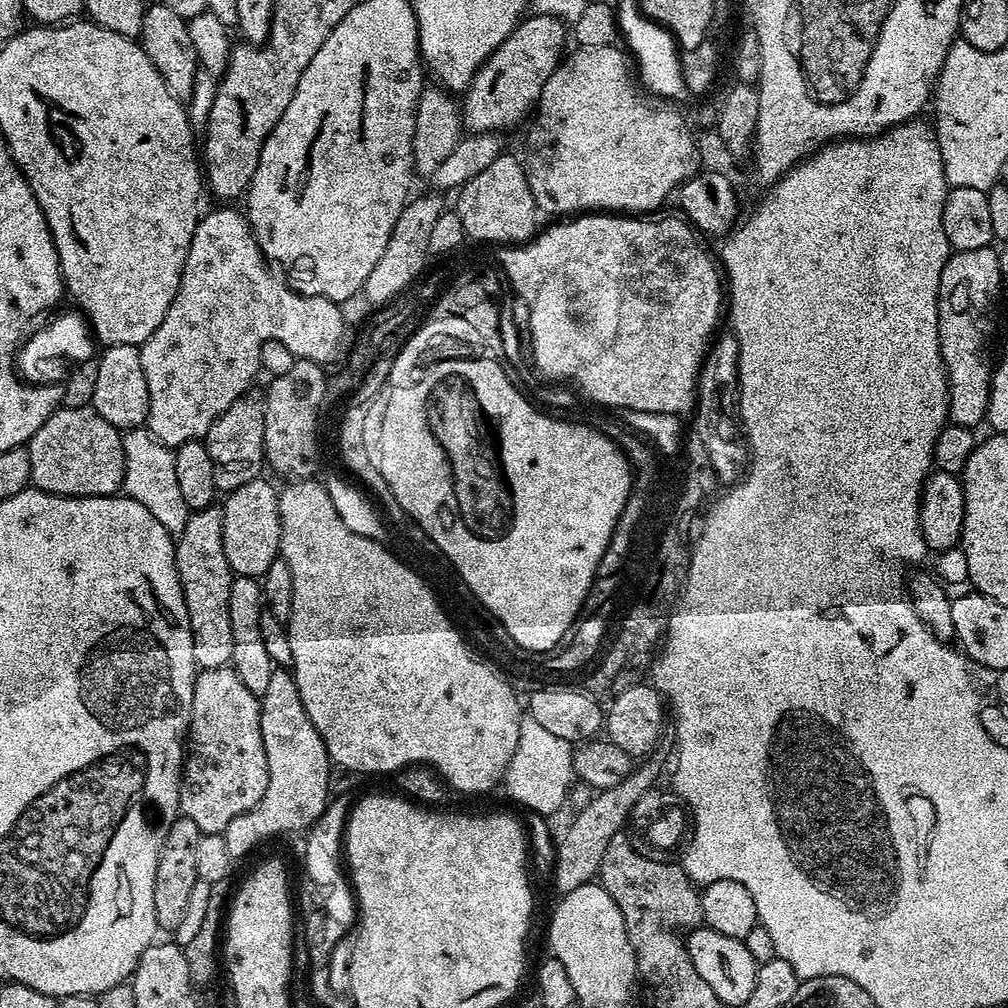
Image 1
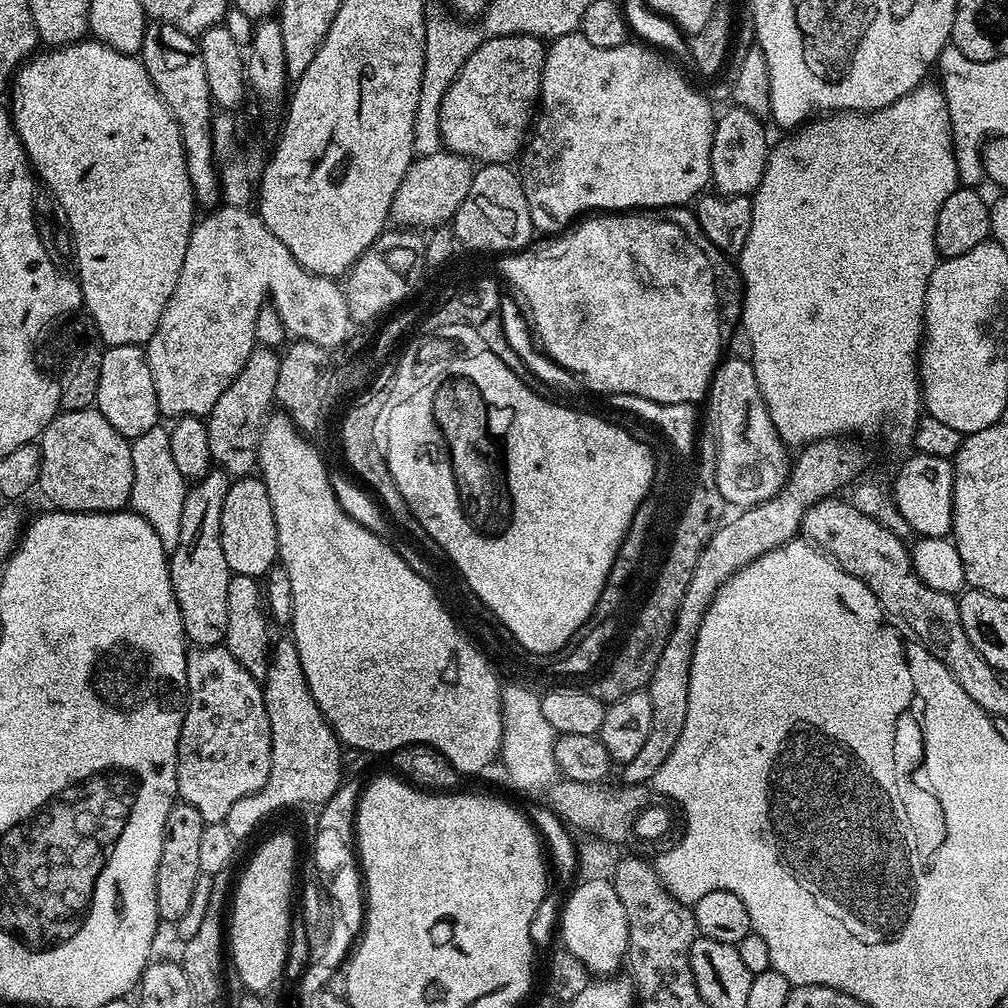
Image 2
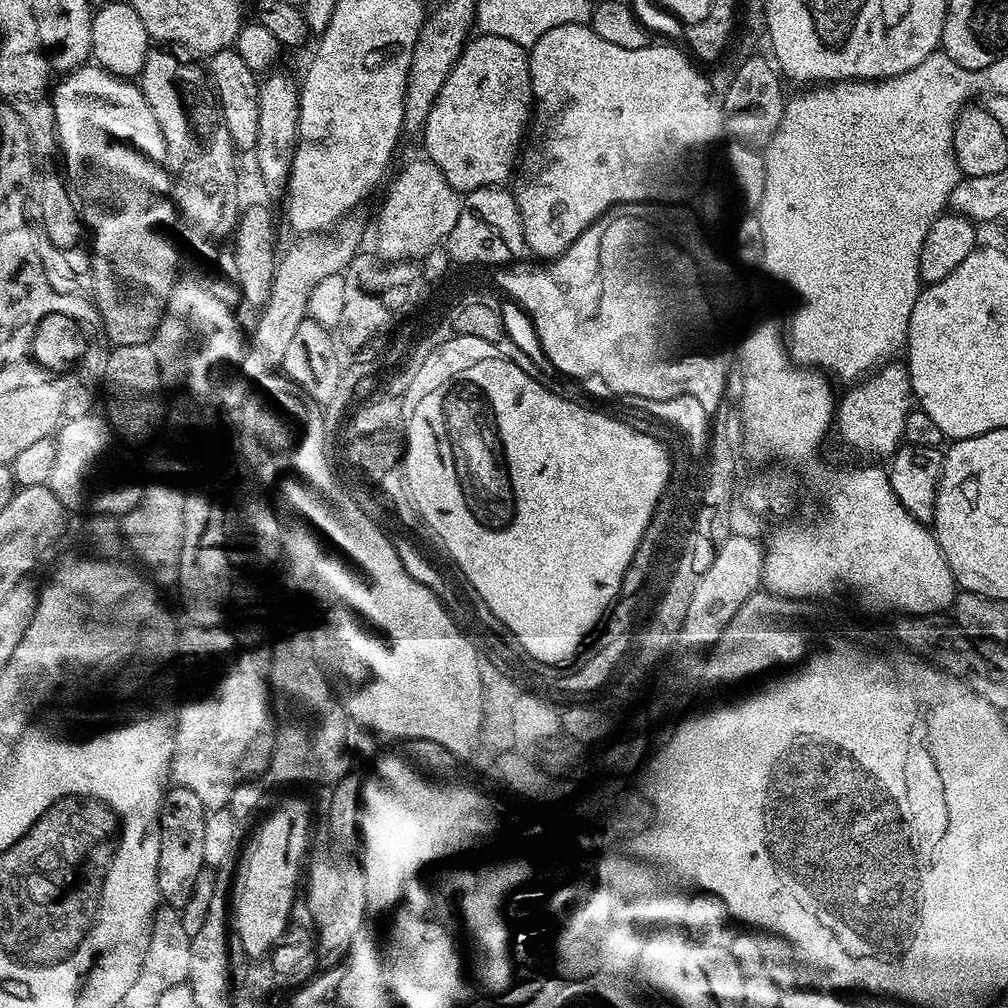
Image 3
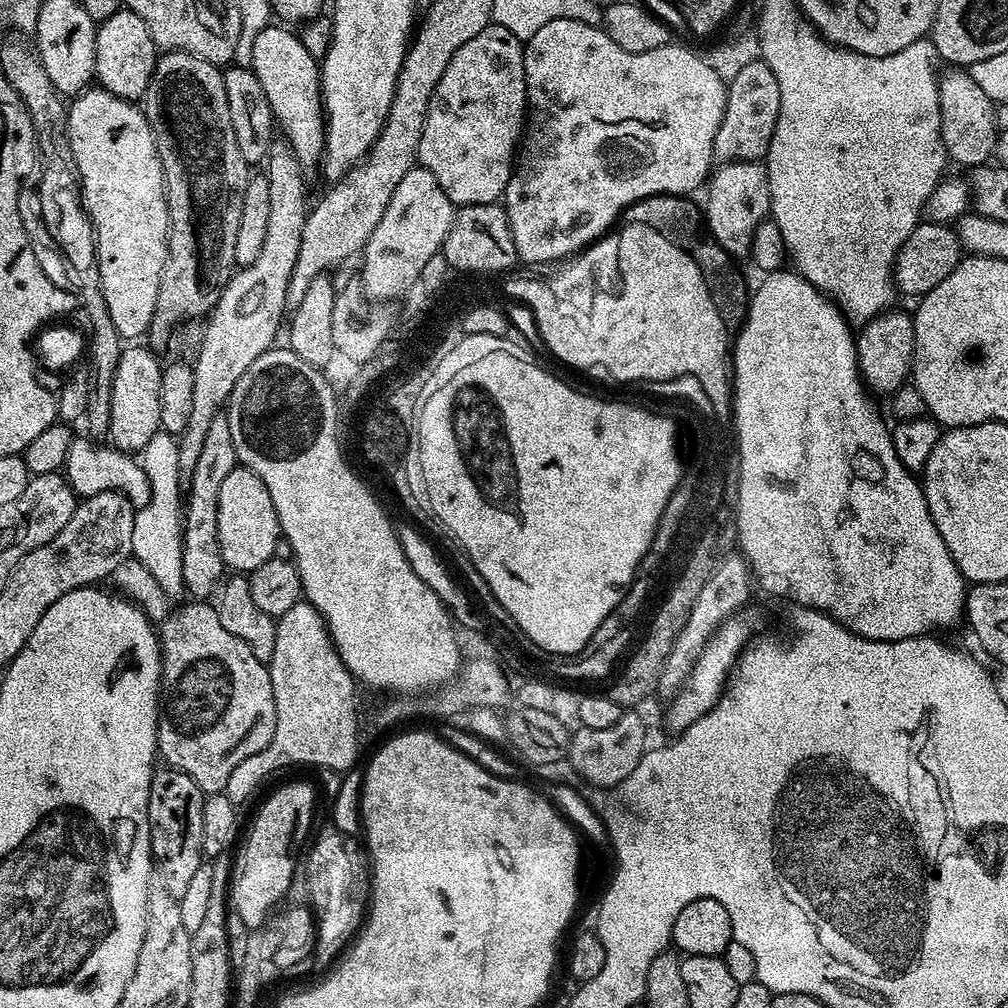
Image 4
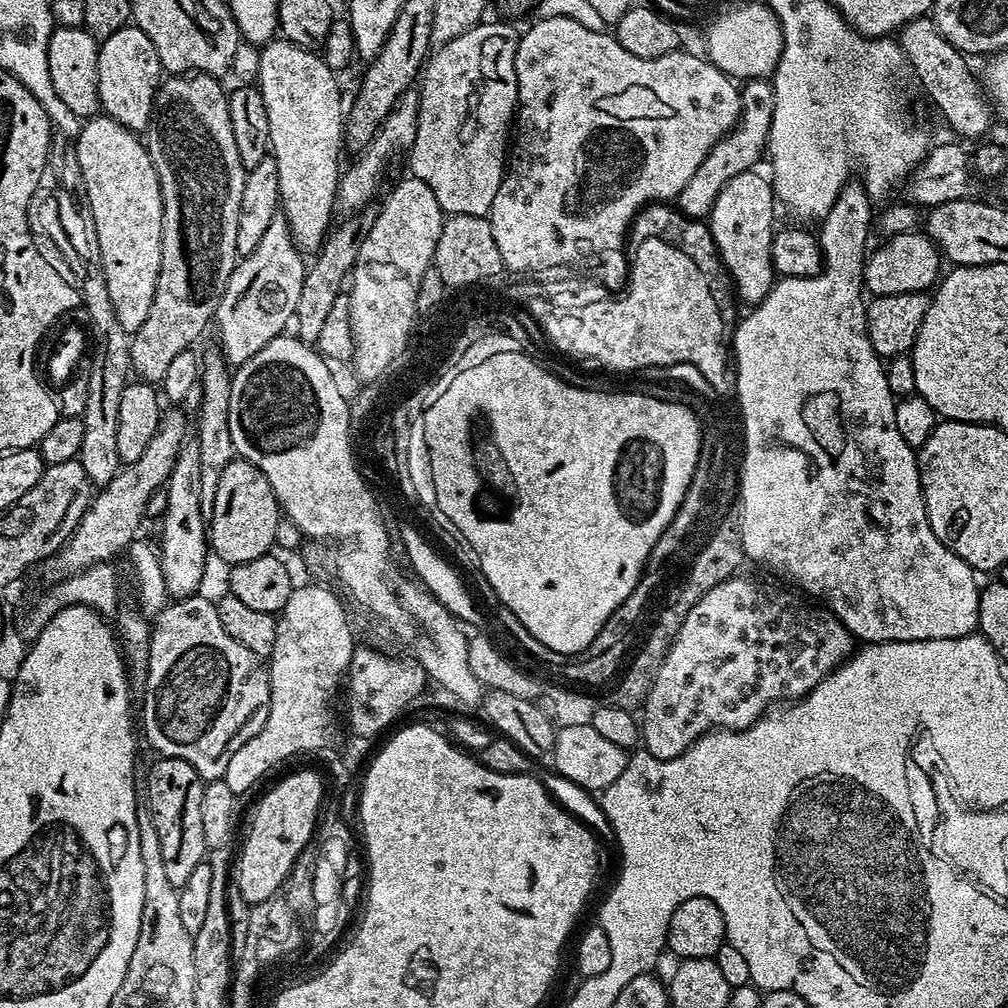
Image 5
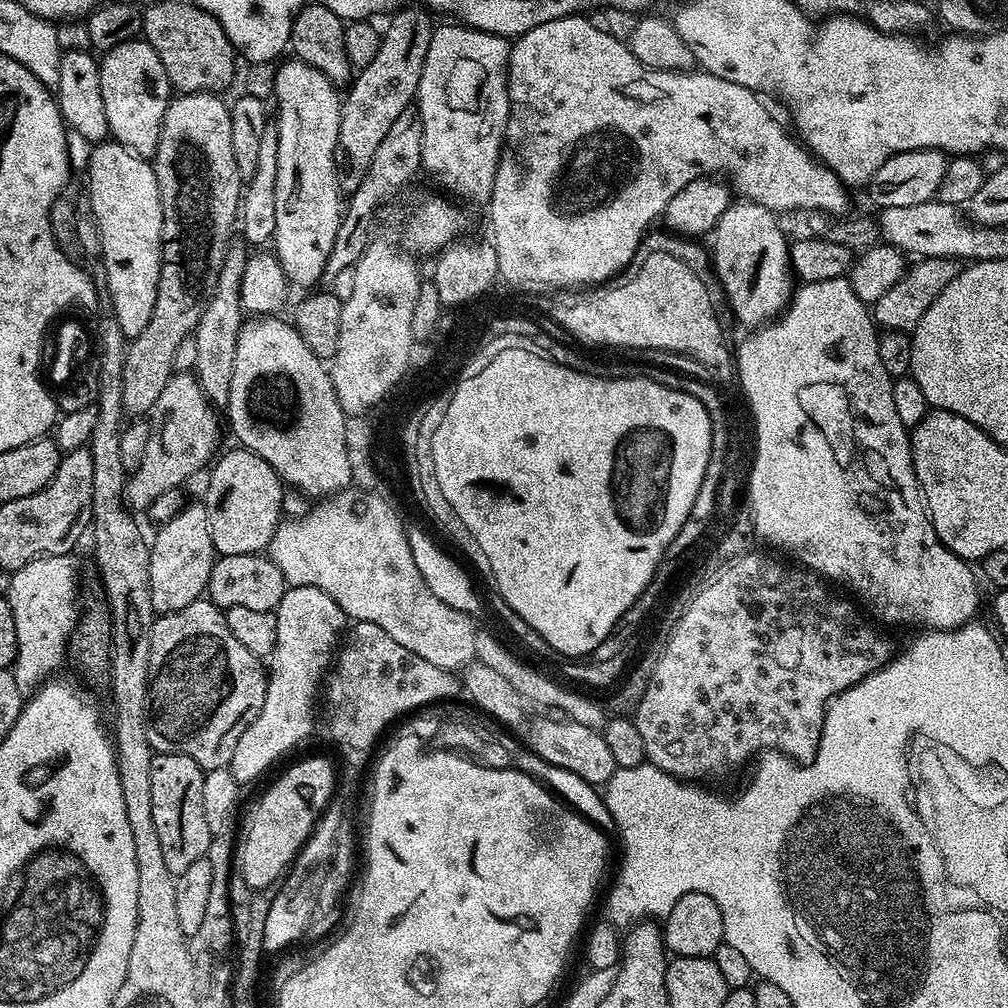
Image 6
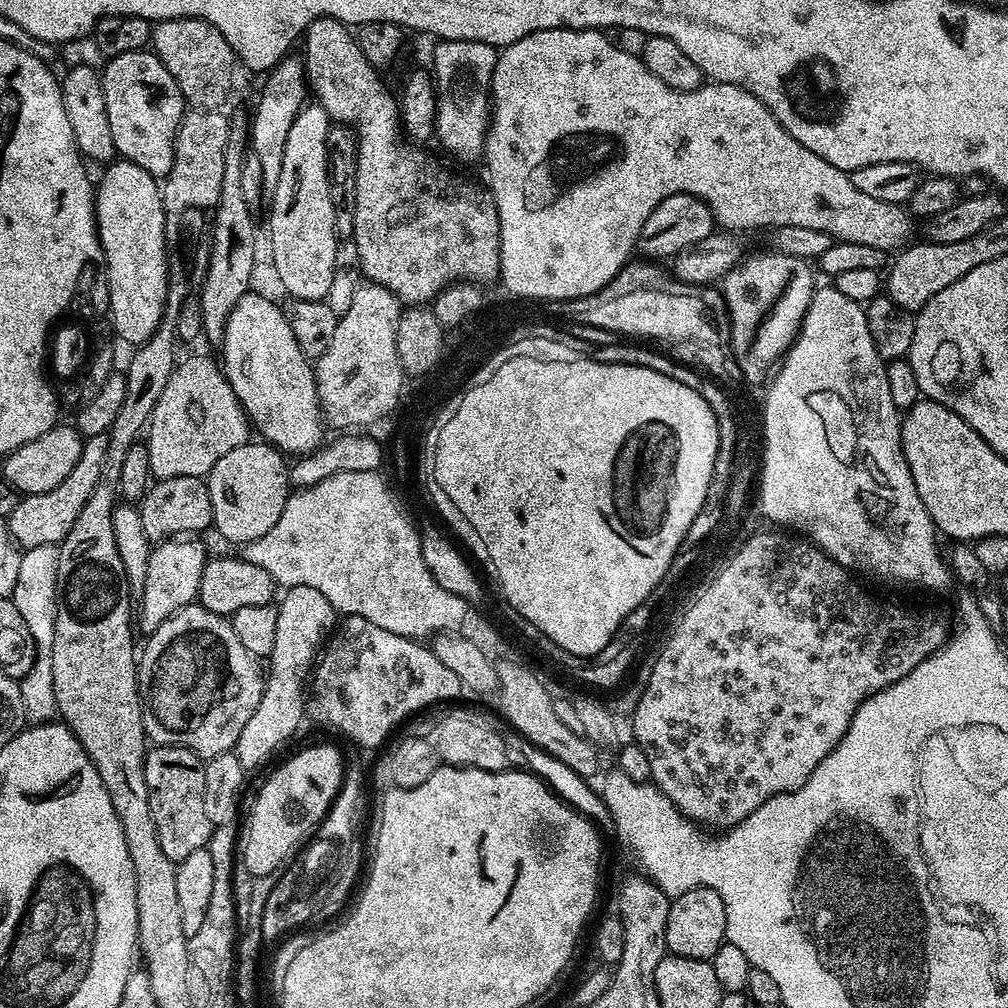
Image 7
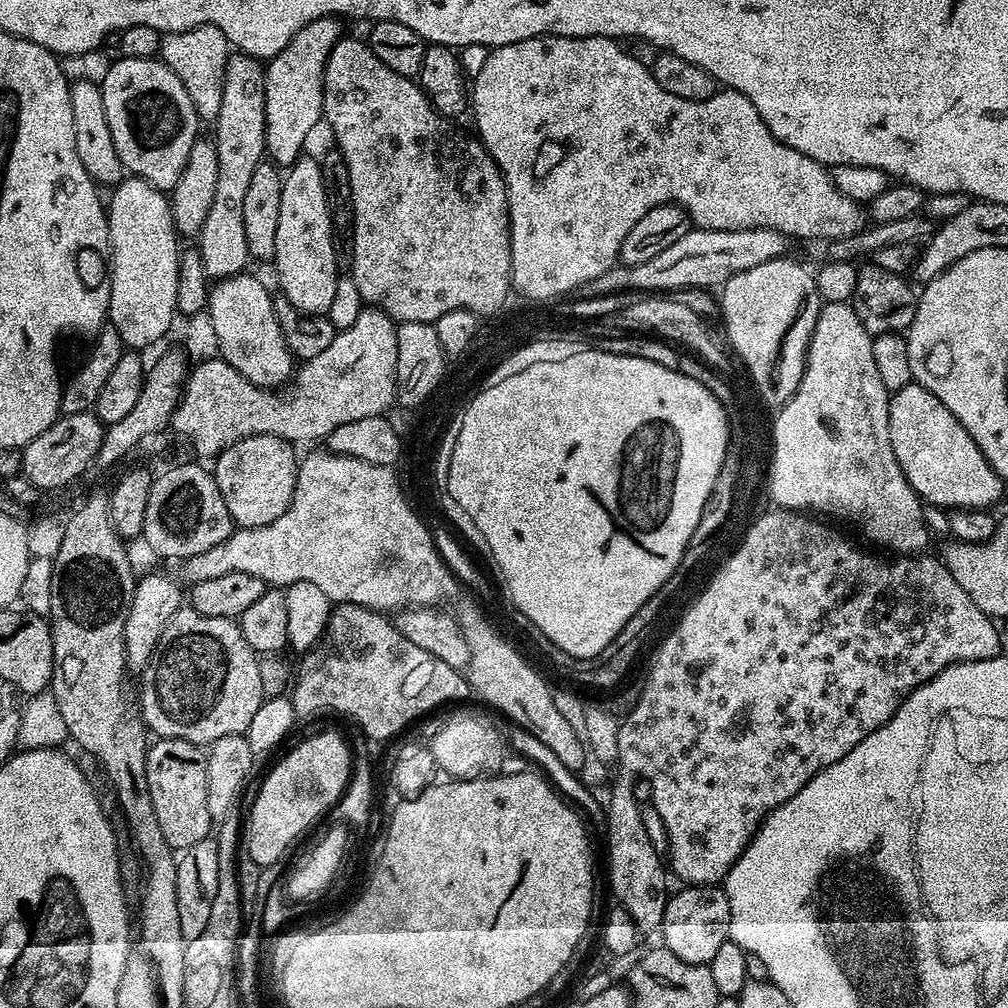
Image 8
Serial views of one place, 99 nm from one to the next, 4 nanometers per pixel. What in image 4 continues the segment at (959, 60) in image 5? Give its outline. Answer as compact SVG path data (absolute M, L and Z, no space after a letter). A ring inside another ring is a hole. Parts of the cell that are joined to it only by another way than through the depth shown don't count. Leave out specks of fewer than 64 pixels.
M952 70L948 77L940 80L940 113L942 114L942 142L948 151L949 161L953 165L965 164L971 170L980 164L987 164L996 151L997 105L974 82L974 78L964 70Z

